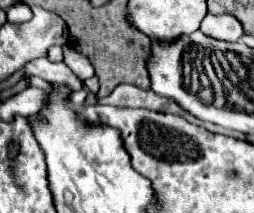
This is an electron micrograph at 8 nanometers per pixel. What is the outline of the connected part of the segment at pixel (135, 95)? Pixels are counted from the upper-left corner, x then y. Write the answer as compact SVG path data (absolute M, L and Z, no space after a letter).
M119 84L109 96L99 98L97 102L104 105L129 106L129 108L149 108L149 110L173 112L173 114L183 112L183 108L175 100L157 96L153 90L141 90L131 84Z

